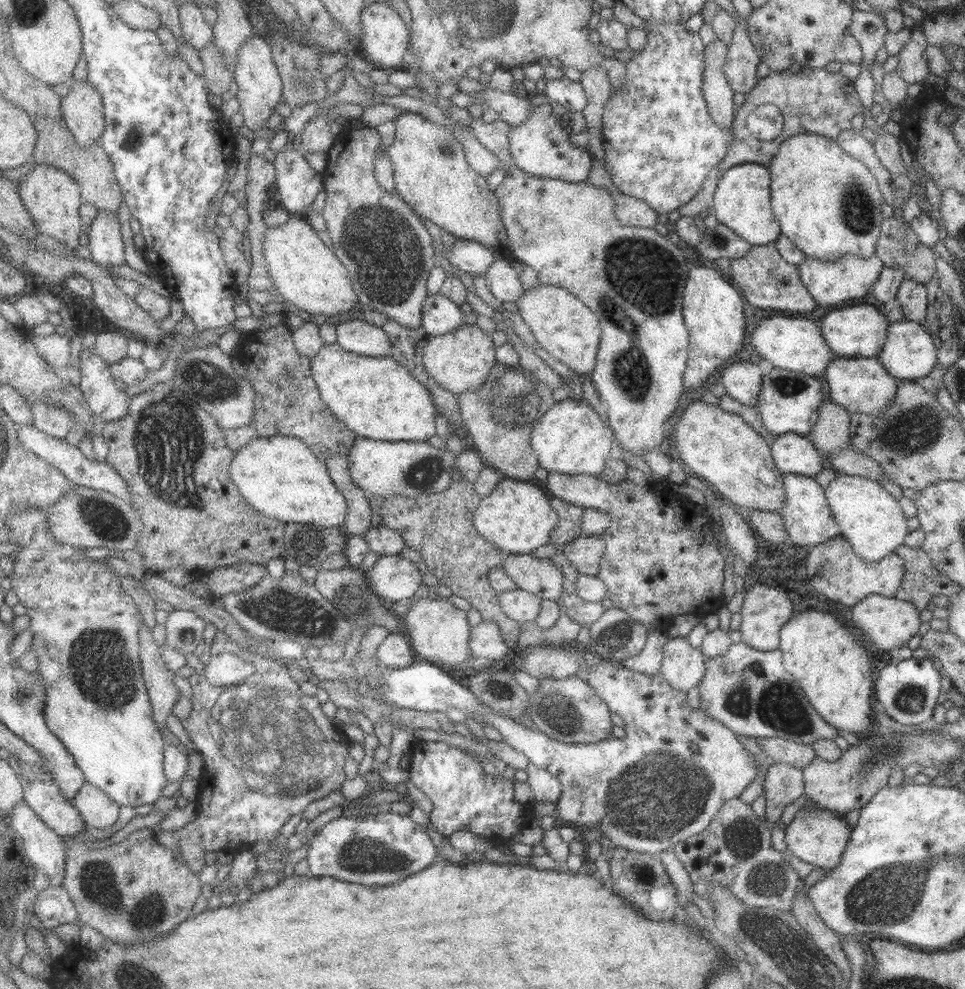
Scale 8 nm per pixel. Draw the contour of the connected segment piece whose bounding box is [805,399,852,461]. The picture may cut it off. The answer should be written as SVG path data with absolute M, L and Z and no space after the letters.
M826 399L824 400L824 403L820 405L820 409L818 409L817 425L814 427L814 430L811 430L805 436L814 443L816 450L826 461L828 456L830 456L833 452L852 447L850 423L850 413L848 413L846 409L842 408L842 406Z

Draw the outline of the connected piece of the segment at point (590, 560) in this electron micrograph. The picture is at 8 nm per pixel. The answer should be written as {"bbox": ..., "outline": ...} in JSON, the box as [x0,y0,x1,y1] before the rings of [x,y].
{"bbox":[565,531,605,576],"outline":[[[582,531],[576,540],[565,546],[565,551],[580,573],[597,576],[600,572],[599,562],[605,547],[605,540],[601,535]]]}

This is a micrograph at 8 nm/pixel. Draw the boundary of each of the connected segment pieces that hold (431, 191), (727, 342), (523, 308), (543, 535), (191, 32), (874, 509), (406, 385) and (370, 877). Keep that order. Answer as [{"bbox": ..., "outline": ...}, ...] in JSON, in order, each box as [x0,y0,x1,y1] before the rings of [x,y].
[{"bbox":[387,111,515,258],"outline":[[[413,111],[402,113],[397,118],[396,125],[397,137],[387,152],[394,166],[397,192],[415,208],[418,214],[451,232],[457,238],[477,240],[493,248],[499,257],[510,258],[515,254],[503,217],[501,198],[497,195],[497,191],[490,190],[487,176],[473,167],[469,161],[467,148],[456,138],[454,132]]]},{"bbox":[683,266,746,393],"outline":[[[714,266],[691,268],[683,296],[683,317],[689,333],[687,368],[683,375],[686,393],[702,388],[718,368],[728,365],[740,352],[746,336],[744,297]]]},{"bbox":[518,284,601,376],"outline":[[[541,284],[522,297],[518,304],[519,310],[524,317],[525,322],[530,326],[531,331],[537,337],[538,345],[546,349],[557,360],[566,364],[571,370],[575,371],[578,376],[587,376],[596,369],[598,346],[601,345],[601,323],[598,314],[578,298],[573,291],[562,286]]]},{"bbox":[475,478,561,555],"outline":[[[507,478],[490,496],[483,498],[475,522],[478,530],[502,551],[523,555],[552,542],[554,531],[561,524],[561,514],[542,486]]]},{"bbox":[181,2,215,50],"outline":[[[187,2],[181,6],[181,21],[186,39],[196,48],[202,50],[215,40],[215,25],[211,26],[194,2]]]},{"bbox":[825,474,909,562],"outline":[[[838,474],[825,489],[833,517],[841,528],[841,535],[848,540],[860,558],[876,562],[904,544],[909,533],[908,519],[892,494],[877,481],[862,476]]]},{"bbox":[313,342,440,442],"outline":[[[337,342],[327,345],[313,359],[313,372],[326,403],[340,421],[357,432],[359,437],[392,442],[426,442],[438,434],[440,413],[430,388],[416,378],[408,366],[404,366],[393,356],[362,356],[346,350]]]},{"bbox":[308,811,438,888],"outline":[[[389,811],[387,814],[378,813],[367,819],[361,819],[360,816],[341,816],[328,823],[312,840],[308,860],[313,877],[333,877],[337,880],[376,888],[396,885],[414,877],[414,874],[424,872],[435,864],[438,855],[435,841],[427,831],[427,823],[418,824],[410,815],[402,816]]]}]

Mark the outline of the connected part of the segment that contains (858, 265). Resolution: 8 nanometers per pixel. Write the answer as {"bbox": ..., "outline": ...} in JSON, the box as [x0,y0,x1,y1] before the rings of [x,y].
{"bbox":[797,254,884,306],"outline":[[[847,254],[837,260],[818,260],[808,257],[797,266],[797,269],[803,285],[808,289],[817,306],[832,306],[832,304],[839,305],[844,300],[866,296],[884,267],[882,259],[876,254],[870,258]]]}

